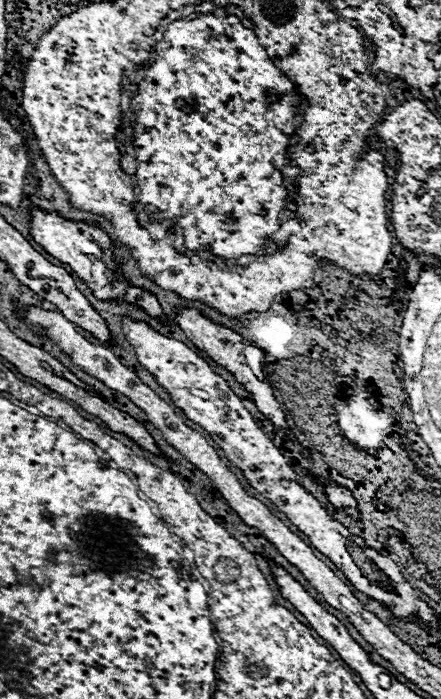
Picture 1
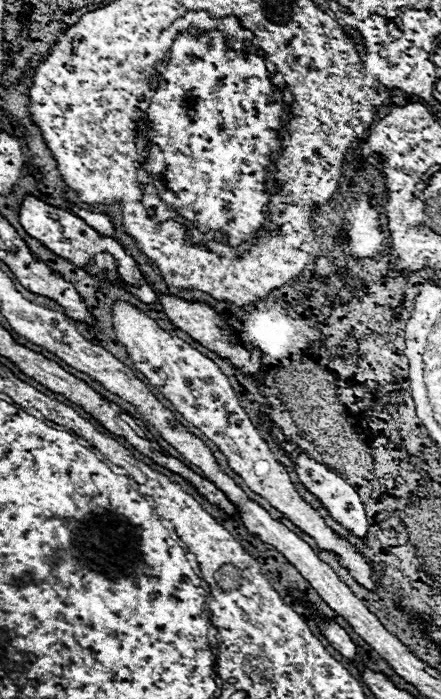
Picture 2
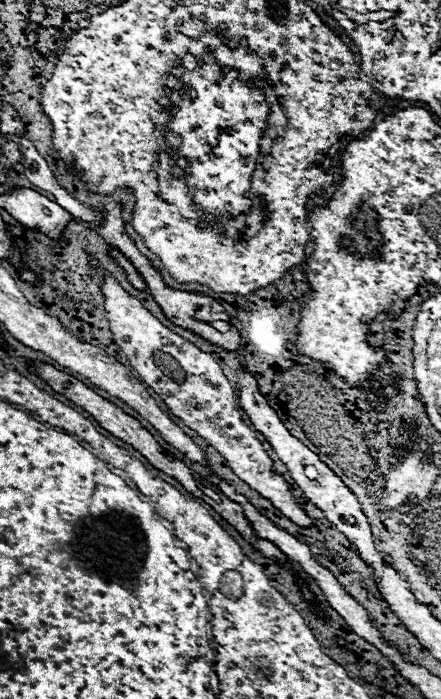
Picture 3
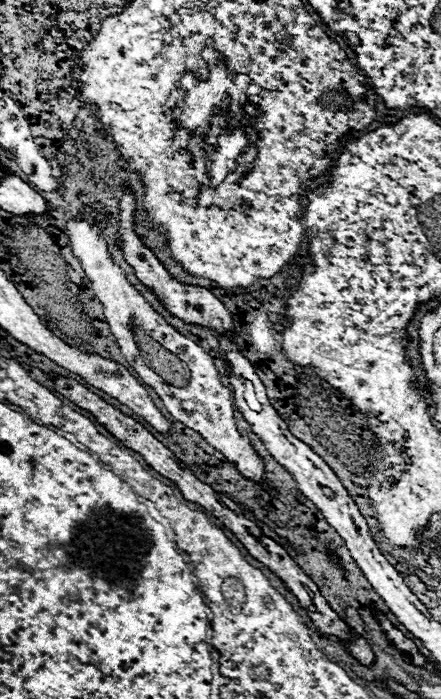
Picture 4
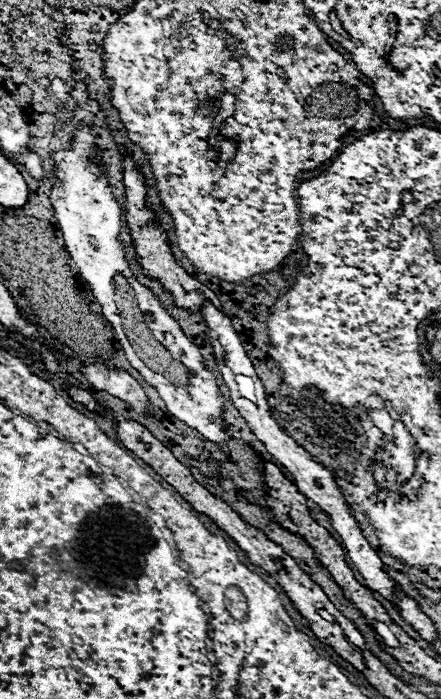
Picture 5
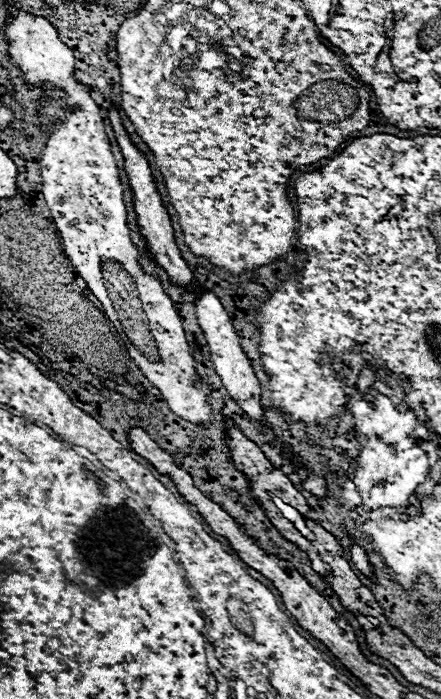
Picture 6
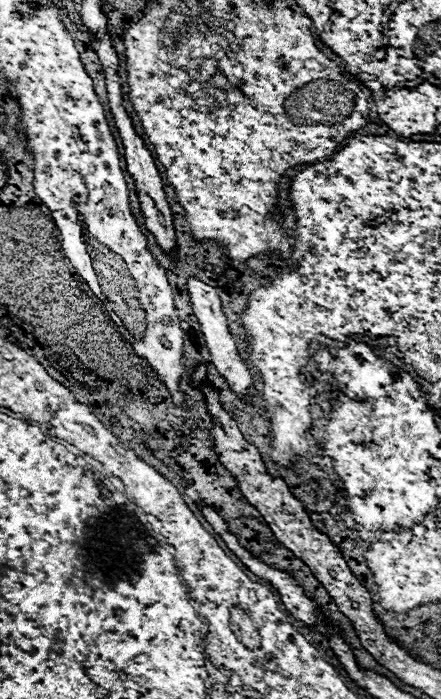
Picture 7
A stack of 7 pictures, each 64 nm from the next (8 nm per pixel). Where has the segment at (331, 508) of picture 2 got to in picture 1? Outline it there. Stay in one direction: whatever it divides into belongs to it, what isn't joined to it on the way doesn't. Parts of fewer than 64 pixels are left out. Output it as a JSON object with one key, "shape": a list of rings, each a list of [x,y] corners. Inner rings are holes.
{"shape":[[[320,484],[320,486],[322,486],[322,488],[326,488],[328,498],[330,498],[330,502],[332,502],[336,508],[346,506],[346,508],[348,508],[348,516],[352,516],[352,518],[356,518],[356,516],[358,516],[356,500],[352,498],[352,494],[350,494],[350,492],[348,492],[344,486],[340,486],[340,484],[332,484],[332,486]]]}

